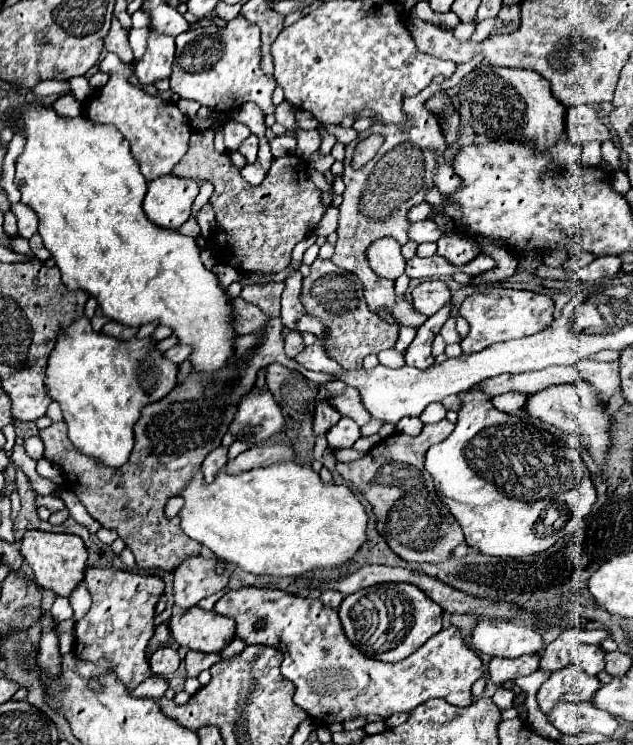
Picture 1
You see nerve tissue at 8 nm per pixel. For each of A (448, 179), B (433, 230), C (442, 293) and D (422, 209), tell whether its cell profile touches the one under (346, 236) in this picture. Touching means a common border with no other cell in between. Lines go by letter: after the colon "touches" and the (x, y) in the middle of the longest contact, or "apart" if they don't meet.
A: touches (433, 175)
B: touches (407, 232)
C: touches (418, 311)
D: touches (409, 210)

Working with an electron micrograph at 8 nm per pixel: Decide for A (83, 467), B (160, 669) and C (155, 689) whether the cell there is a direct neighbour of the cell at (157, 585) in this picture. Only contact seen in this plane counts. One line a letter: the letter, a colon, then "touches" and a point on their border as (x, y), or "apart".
A: touches (145, 571)
B: touches (150, 667)
C: touches (141, 682)

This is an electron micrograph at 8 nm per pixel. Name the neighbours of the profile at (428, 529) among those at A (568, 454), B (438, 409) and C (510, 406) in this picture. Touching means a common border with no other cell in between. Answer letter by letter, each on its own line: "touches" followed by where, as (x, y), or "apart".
A: touches (435, 487)
B: touches (434, 422)
C: apart

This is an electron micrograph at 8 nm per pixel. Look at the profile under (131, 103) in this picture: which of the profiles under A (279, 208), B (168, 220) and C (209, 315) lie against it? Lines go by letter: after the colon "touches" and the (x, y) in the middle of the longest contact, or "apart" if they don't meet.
A: touches (184, 154)
B: touches (160, 177)
C: touches (126, 139)

